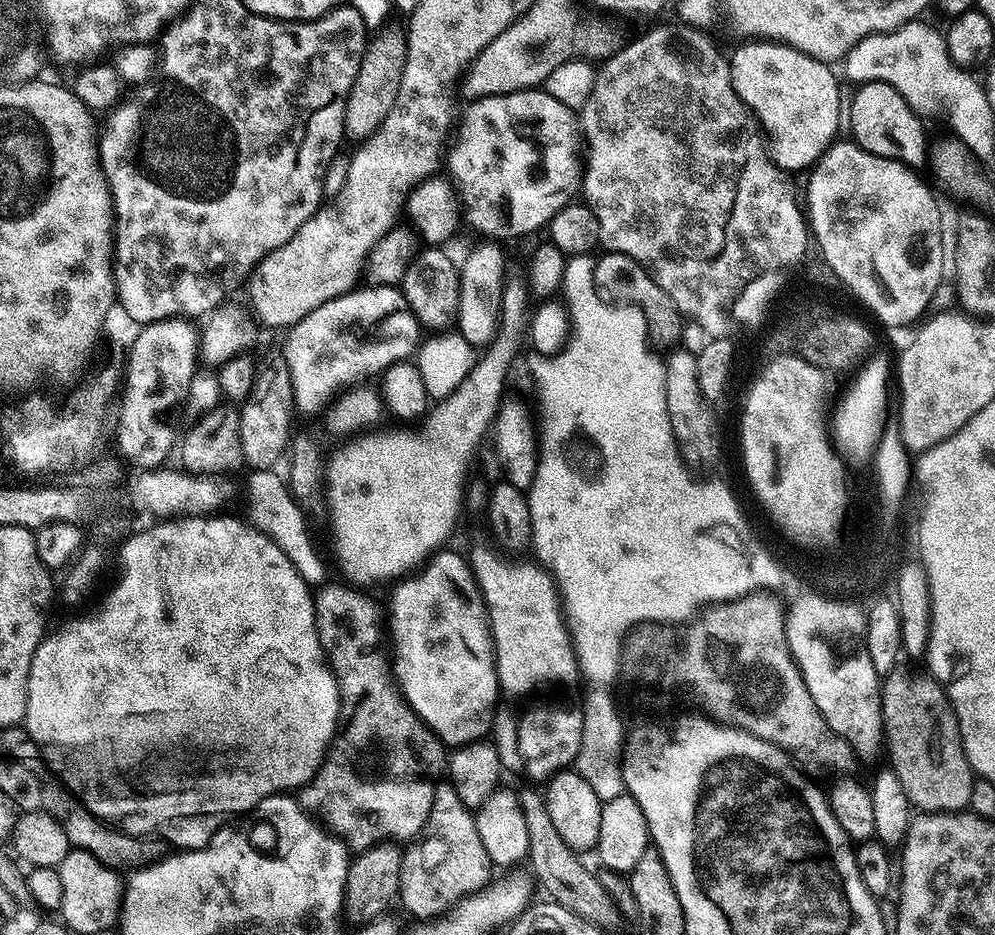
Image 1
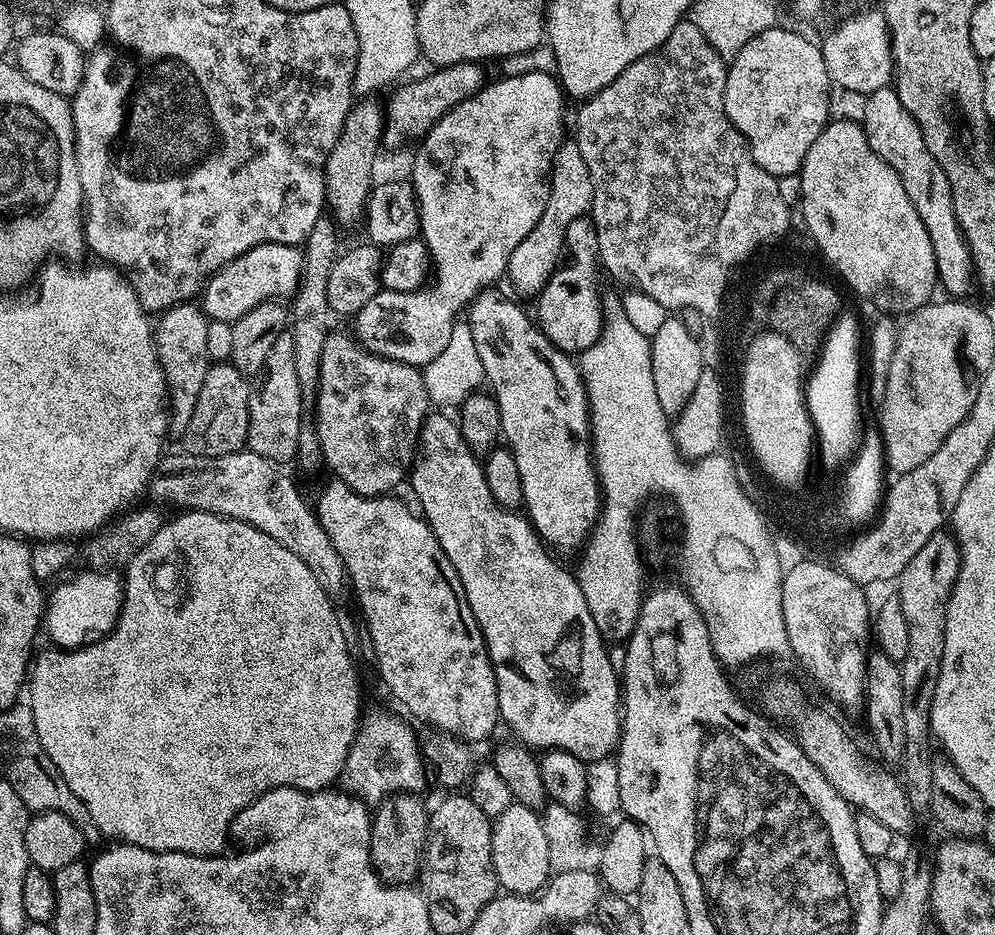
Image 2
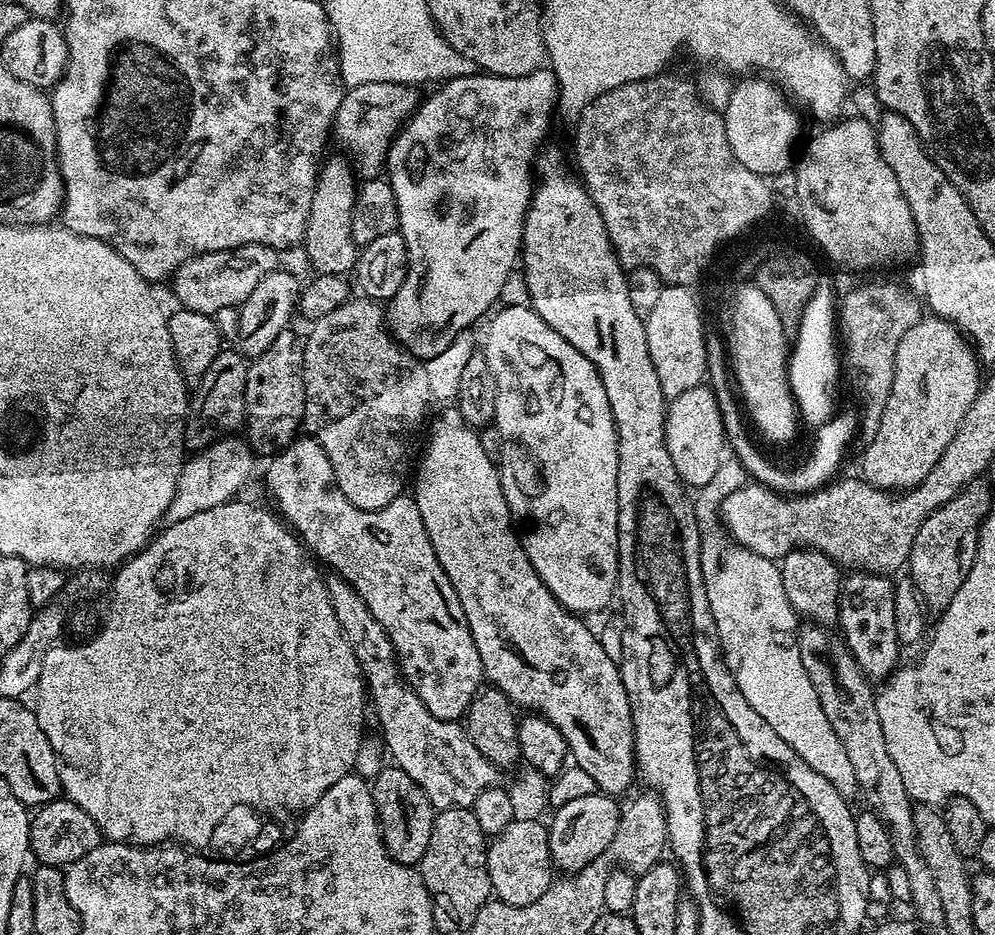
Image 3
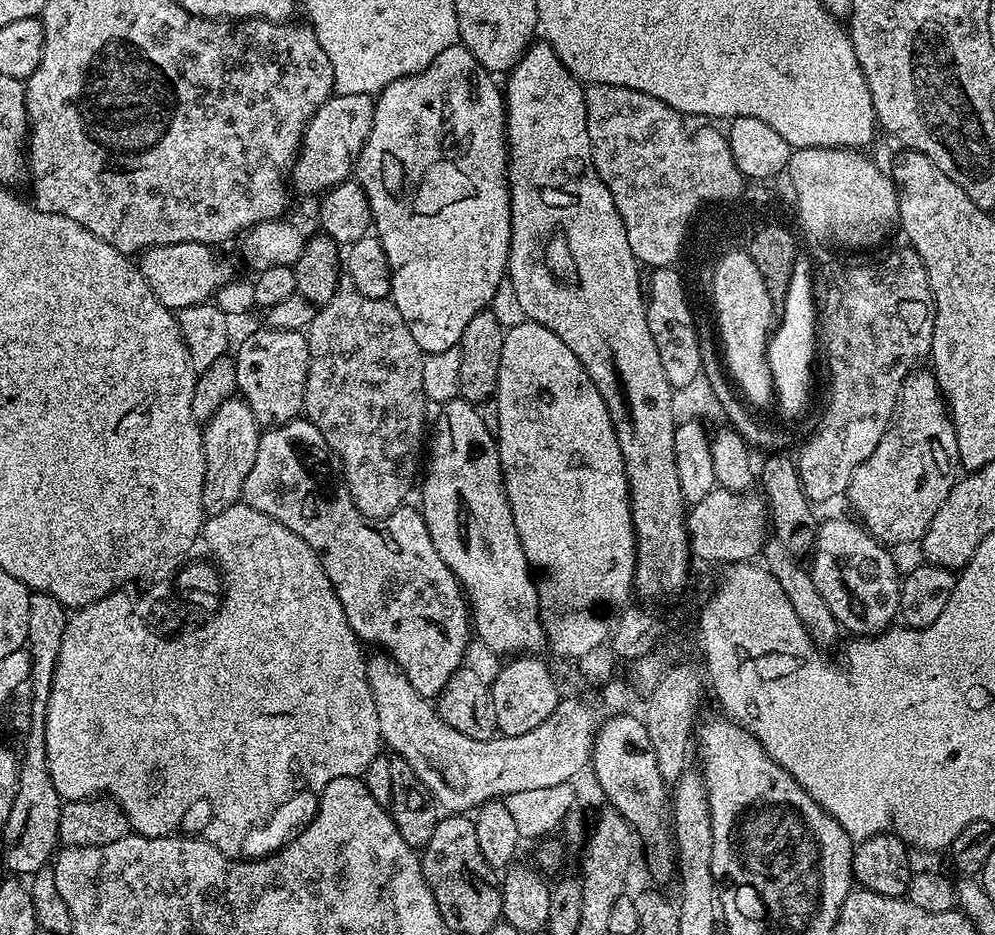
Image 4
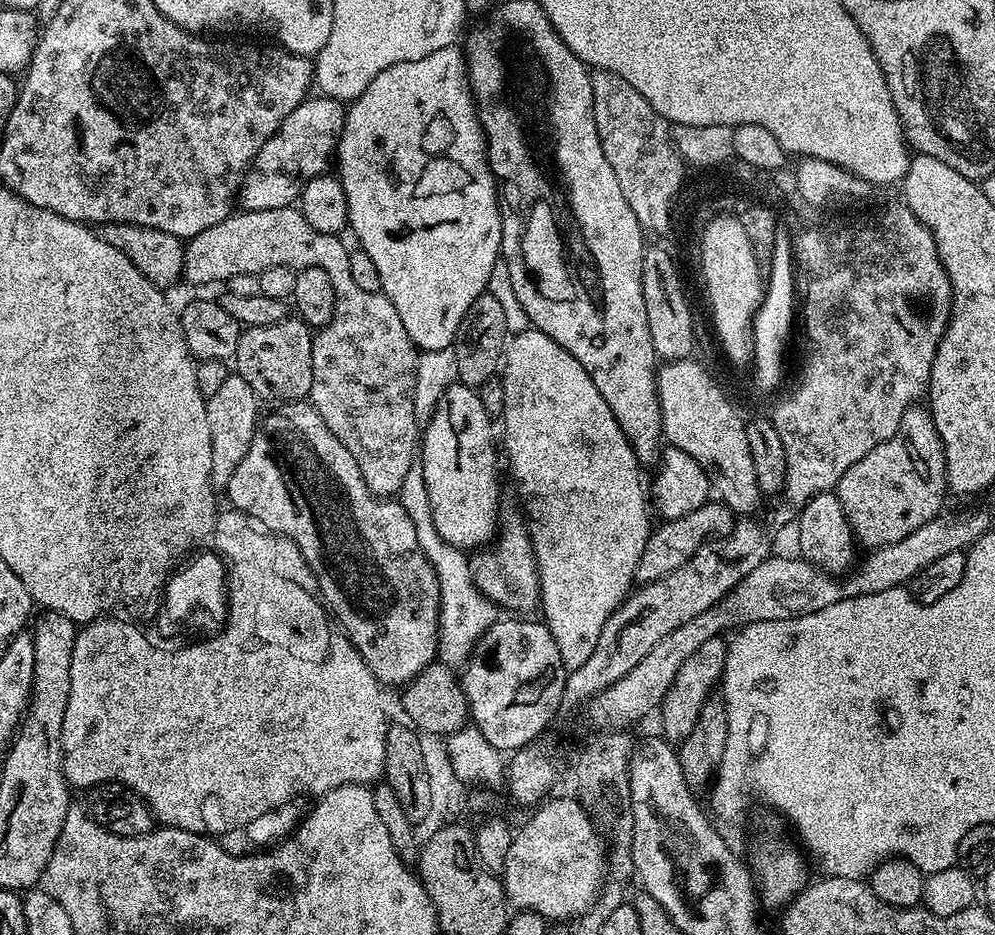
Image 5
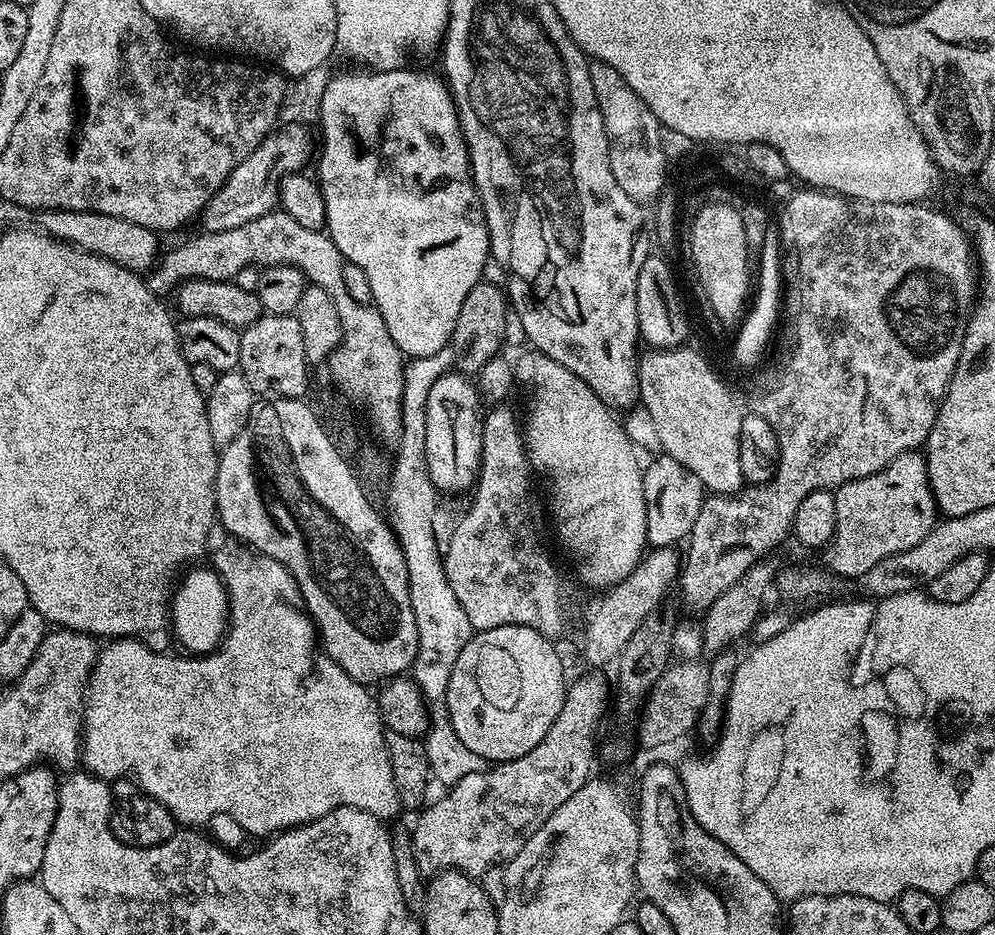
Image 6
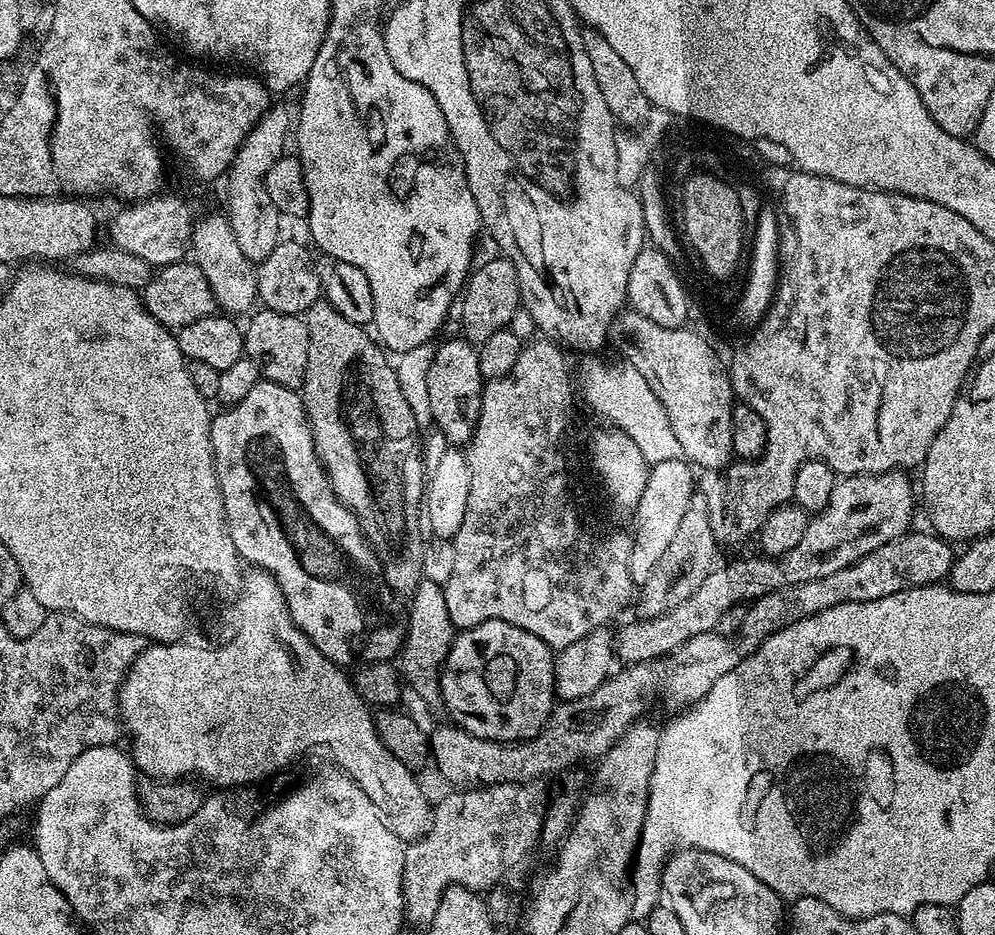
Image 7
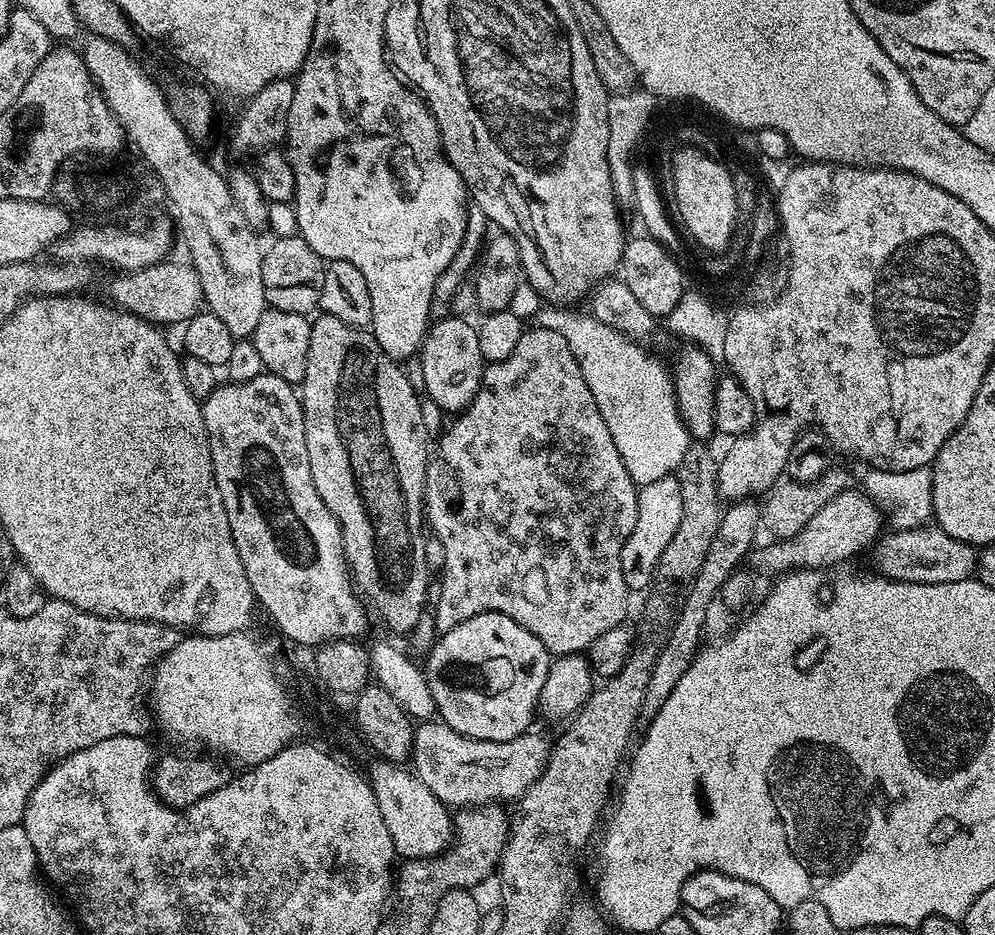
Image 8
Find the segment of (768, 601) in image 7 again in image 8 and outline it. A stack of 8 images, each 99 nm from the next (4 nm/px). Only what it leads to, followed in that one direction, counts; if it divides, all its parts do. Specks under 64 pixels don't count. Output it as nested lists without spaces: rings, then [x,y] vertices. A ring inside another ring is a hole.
[[[925,522],[919,528],[889,531],[875,541],[872,560],[881,577],[907,584],[949,584],[969,579],[976,570],[977,549],[958,538],[950,538],[946,530]],[[420,722],[414,728],[416,737],[412,743],[410,757],[411,771],[446,806],[459,810],[482,804],[499,804],[501,802],[519,801],[525,790],[534,786],[542,770],[548,765],[550,755],[550,740],[544,736],[535,736],[535,731],[529,730],[523,736],[510,738],[506,742],[490,742],[470,738],[458,730],[454,730],[443,722]]]

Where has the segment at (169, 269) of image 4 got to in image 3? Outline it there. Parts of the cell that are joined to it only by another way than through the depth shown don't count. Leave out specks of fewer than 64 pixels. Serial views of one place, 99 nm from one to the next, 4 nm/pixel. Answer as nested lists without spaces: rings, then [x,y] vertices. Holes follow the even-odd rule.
[[[247,244],[190,258],[170,280],[172,292],[180,303],[177,305],[183,310],[194,310],[210,317],[222,307],[239,309],[246,298],[250,298],[250,293],[256,289],[258,282],[262,282],[266,274],[277,271],[276,256],[278,252],[275,248],[265,244]]]

